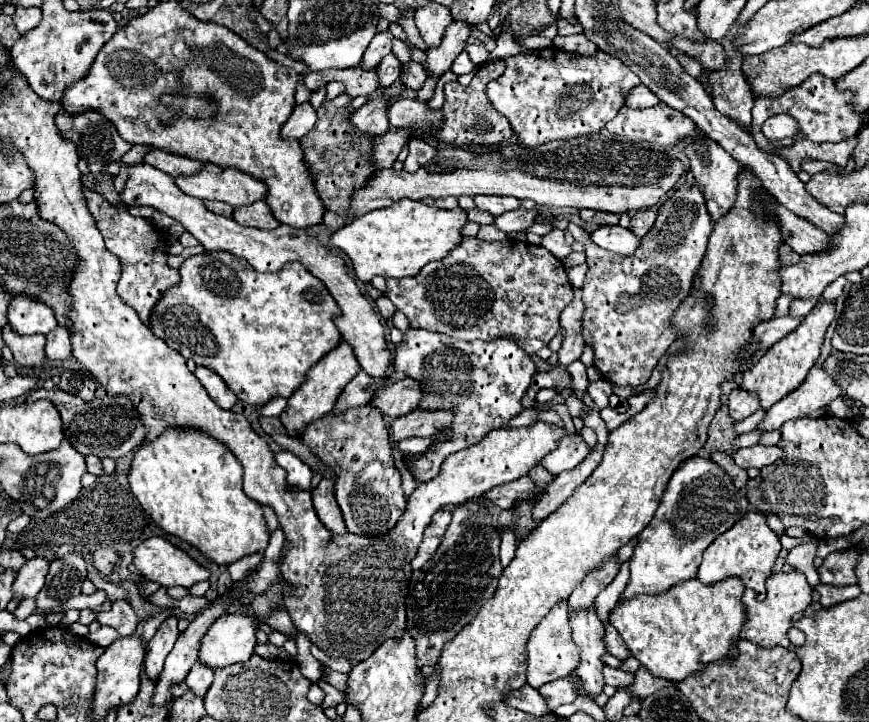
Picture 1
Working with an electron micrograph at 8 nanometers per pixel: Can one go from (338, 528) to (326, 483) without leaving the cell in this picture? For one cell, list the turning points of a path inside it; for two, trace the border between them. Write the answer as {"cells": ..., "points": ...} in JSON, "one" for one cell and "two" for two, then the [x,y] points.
{"cells":"one","points":[[332,506]]}

